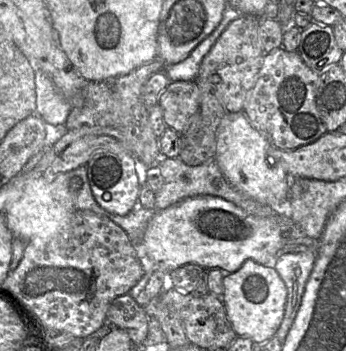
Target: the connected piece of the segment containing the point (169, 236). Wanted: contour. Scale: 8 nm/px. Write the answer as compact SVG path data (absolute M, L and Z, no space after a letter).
M206 195L187 198L156 210L142 239L134 245L143 274L156 270L168 273L185 264L232 273L246 260L274 267L278 252L286 244L281 234L282 229L275 220L249 214L223 198Z

